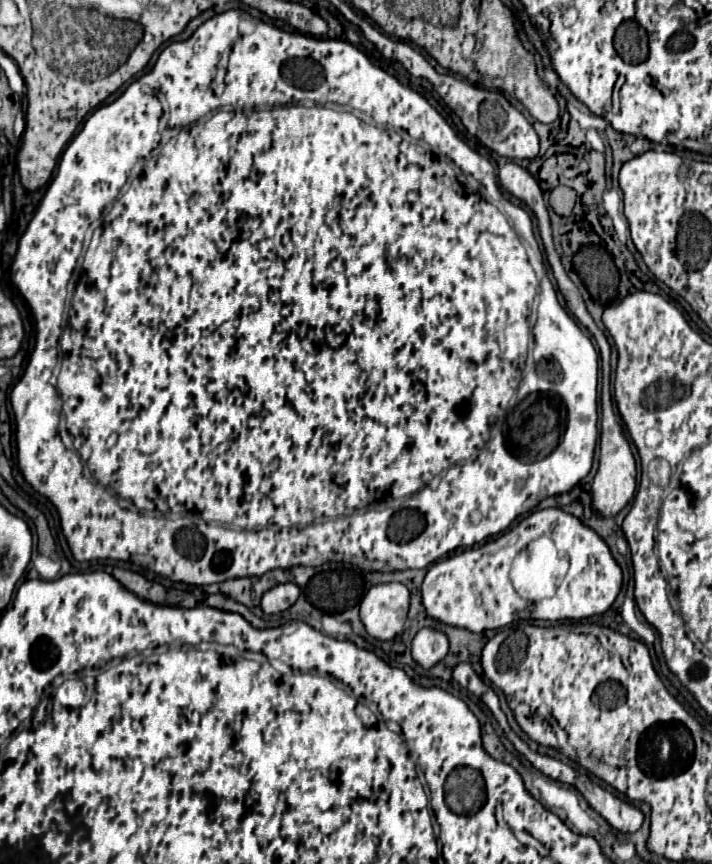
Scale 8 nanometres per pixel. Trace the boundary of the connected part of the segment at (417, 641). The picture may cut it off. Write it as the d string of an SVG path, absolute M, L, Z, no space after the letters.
M421 628L413 638L411 654L417 664L421 664L423 668L431 668L441 658L445 658L447 650L449 650L449 640L441 630Z

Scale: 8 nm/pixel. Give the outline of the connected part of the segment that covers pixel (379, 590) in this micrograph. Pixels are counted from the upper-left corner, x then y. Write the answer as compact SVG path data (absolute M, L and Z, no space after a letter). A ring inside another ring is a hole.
M401 582L375 584L361 602L361 620L377 640L393 640L407 620L409 588Z

